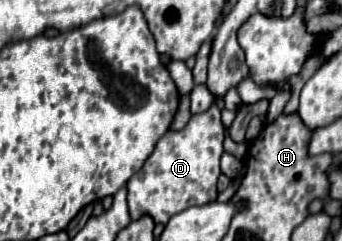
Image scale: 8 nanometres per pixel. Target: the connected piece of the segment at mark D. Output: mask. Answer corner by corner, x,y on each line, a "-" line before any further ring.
217,106
191,116
183,130
169,130
165,136
161,136
143,168
127,182
131,220
151,216
153,222
165,224
173,214
183,212
187,206
201,206
215,200
215,184
221,174
219,158
223,154
223,138
225,126
221,122
221,108

